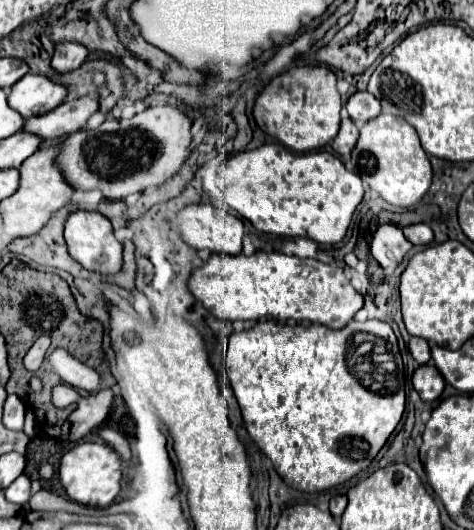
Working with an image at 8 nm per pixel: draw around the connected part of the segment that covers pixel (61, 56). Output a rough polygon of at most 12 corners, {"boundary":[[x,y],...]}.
{"boundary":[[56,43],[52,67],[58,73],[78,69],[88,47]]}

